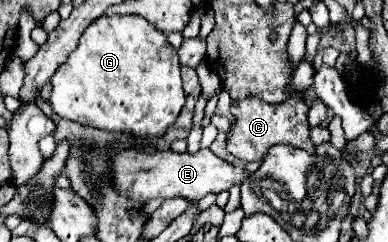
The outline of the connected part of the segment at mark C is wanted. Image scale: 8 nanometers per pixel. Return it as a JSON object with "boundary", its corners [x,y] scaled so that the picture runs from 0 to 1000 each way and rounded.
{"boundary":[[[639,397],[629,413],[598,421],[593,455],[598,455],[608,504],[588,537],[582,612],[608,653],[624,653],[634,669],[680,653],[691,612],[706,595],[753,595],[789,628],[809,628],[809,595],[799,579],[799,521],[794,521],[794,438],[784,430],[778,405],[753,397],[747,413],[737,413],[727,430],[691,430],[670,405]]]}

